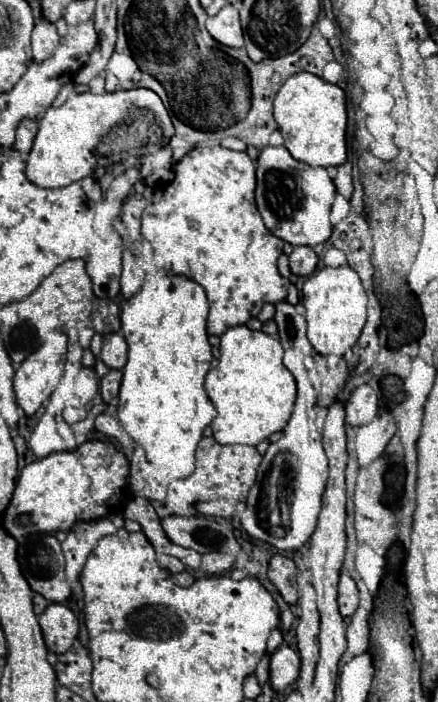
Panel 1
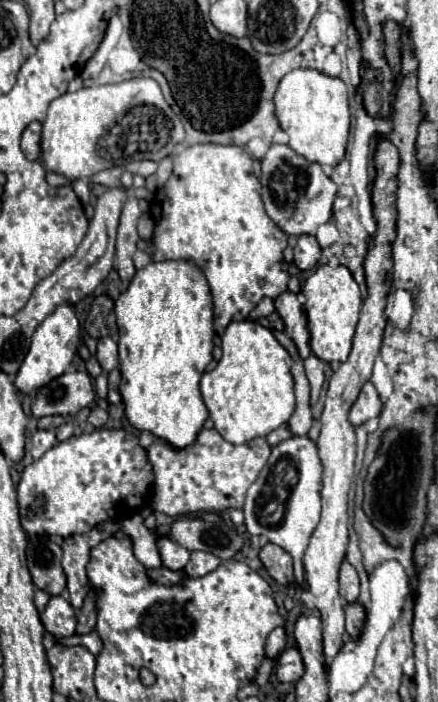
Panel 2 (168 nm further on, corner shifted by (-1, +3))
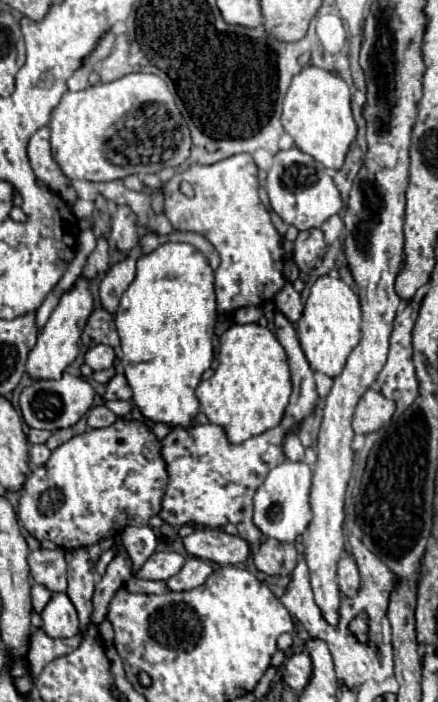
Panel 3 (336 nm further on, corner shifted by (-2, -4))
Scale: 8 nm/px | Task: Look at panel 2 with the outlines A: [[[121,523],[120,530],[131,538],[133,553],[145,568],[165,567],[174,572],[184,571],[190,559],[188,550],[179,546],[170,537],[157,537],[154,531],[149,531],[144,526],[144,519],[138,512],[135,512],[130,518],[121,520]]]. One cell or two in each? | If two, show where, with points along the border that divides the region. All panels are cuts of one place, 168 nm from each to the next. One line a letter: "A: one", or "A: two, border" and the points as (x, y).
A: two, border (157, 537), (155, 545), (163, 566)

